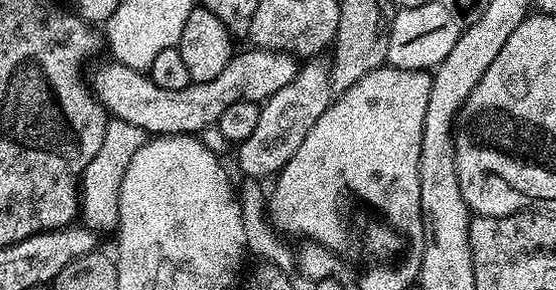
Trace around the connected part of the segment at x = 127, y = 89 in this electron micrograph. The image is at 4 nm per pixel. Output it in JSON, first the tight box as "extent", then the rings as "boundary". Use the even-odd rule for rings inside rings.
{"extent":[92,47,300,136],"boundary":[[[251,47],[250,52],[239,51],[230,57],[228,66],[210,82],[191,82],[184,90],[164,90],[152,82],[146,72],[137,72],[117,62],[102,64],[94,72],[92,91],[102,107],[115,120],[140,126],[147,134],[159,136],[188,136],[202,134],[205,128],[213,129],[220,114],[235,102],[256,102],[261,105],[276,90],[284,90],[300,67],[295,57],[287,52],[267,52],[264,48]]]}

